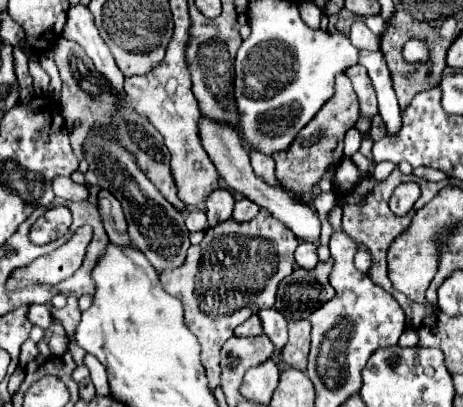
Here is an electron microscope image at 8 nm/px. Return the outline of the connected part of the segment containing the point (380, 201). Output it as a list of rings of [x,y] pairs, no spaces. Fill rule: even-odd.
[[[394,168],[394,172],[392,172],[386,180],[382,180],[382,182],[366,180],[366,184],[368,184],[368,186],[364,188],[362,182],[360,182],[348,196],[340,196],[340,198],[338,198],[338,200],[340,200],[340,206],[342,206],[342,210],[344,210],[344,218],[342,218],[344,232],[346,232],[352,240],[364,244],[364,246],[370,250],[372,260],[374,260],[374,264],[372,264],[372,268],[370,268],[370,272],[368,272],[370,278],[372,278],[376,284],[380,284],[384,290],[388,290],[388,292],[396,298],[396,302],[404,308],[404,314],[406,314],[406,328],[418,328],[418,326],[422,324],[422,318],[430,312],[430,306],[416,304],[416,302],[408,300],[406,296],[400,296],[400,292],[396,292],[396,290],[392,288],[392,282],[388,280],[388,268],[386,268],[386,250],[388,250],[388,246],[392,244],[392,240],[394,240],[400,232],[404,232],[404,230],[408,228],[408,224],[410,224],[414,212],[416,212],[418,208],[422,208],[424,204],[428,204],[428,202],[436,196],[436,192],[440,192],[442,182],[426,182],[426,180],[416,178],[414,174],[406,176],[406,174],[402,174],[398,168]],[[410,180],[418,182],[422,194],[420,194],[420,198],[416,200],[414,208],[412,208],[406,216],[394,216],[394,212],[388,208],[388,200],[390,200],[392,192],[394,192],[394,188],[396,188],[398,184],[410,182]]]

